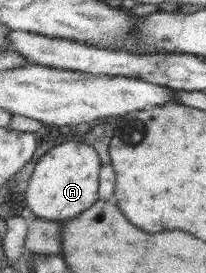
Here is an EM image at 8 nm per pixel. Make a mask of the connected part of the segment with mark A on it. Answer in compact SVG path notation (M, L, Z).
M71 141L50 149L39 160L30 179L27 202L33 218L61 222L79 217L100 200L101 158L96 149L87 143Z

